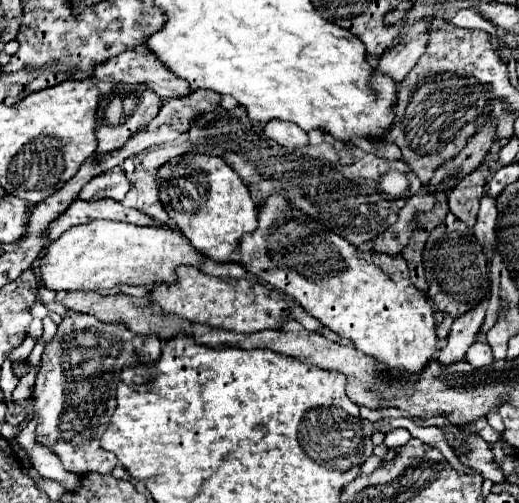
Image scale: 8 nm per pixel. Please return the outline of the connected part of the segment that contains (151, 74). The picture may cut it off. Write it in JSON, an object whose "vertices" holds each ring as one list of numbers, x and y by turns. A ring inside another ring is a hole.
{"vertices":[[125,51,119,57,109,59,107,67,99,65,95,69,95,77,111,83,145,83,145,87,153,89,161,99,185,99,193,93,187,81,169,73,169,69,165,69,153,55,139,51]]}

